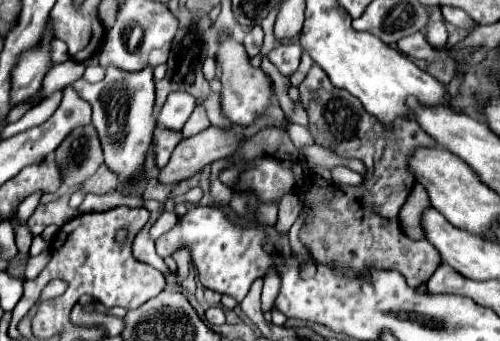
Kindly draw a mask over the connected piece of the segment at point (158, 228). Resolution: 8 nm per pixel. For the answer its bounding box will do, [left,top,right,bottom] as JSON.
[151,211,179,239]

